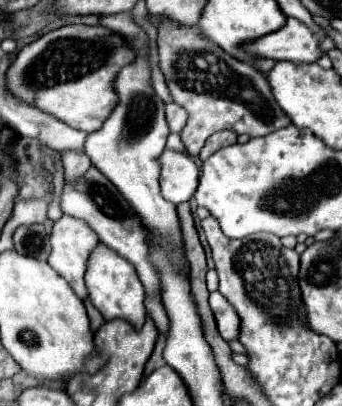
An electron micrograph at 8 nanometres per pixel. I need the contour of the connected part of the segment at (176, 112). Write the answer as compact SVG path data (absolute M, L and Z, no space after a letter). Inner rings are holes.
M170 103L170 105L166 105L166 119L168 119L170 131L180 133L182 127L186 125L186 121L188 121L188 113L186 113L184 107L180 107L176 103Z

